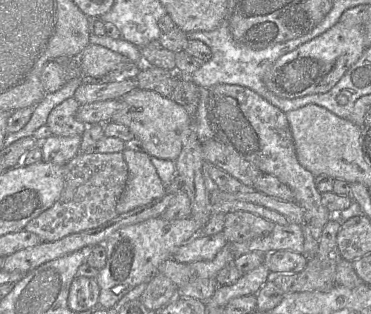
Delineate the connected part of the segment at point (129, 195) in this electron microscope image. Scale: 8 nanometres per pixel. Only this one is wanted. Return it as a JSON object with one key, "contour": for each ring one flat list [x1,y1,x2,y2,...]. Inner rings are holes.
{"contour":[[125,149,122,153,128,166,128,179,116,206,117,214,153,203,165,195,167,188,160,179,151,156,146,152]]}

